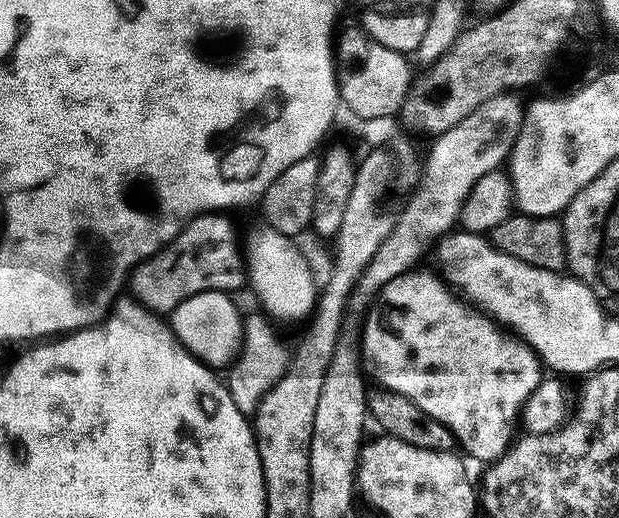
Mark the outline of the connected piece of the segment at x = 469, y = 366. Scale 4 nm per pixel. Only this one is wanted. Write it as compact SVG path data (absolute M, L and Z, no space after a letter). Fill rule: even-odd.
M405 274L391 280L380 291L376 303L384 304L373 303L364 320L362 360L381 389L405 396L414 406L430 414L430 418L445 424L455 434L459 447L464 447L474 459L491 462L512 447L518 417L530 394L540 385L542 361L527 345L512 342L498 332L485 315L474 310L467 312L465 305L458 304L437 280L432 276Z

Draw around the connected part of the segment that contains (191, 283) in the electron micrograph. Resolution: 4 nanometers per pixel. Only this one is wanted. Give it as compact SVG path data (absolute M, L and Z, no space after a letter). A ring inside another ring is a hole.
M205 212L195 216L149 260L141 261L130 273L131 295L145 308L157 314L171 314L186 299L204 291L235 294L246 284L246 256L242 251L242 236L236 233L232 220L220 212Z

